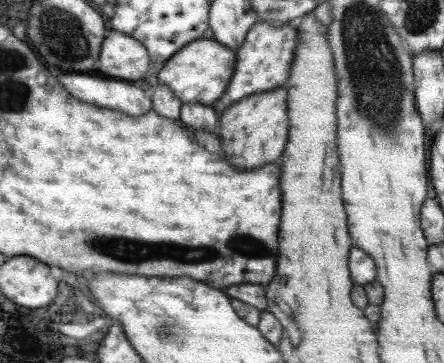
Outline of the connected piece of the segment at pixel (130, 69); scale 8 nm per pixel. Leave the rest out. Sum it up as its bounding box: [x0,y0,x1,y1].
[99,31,149,81]

